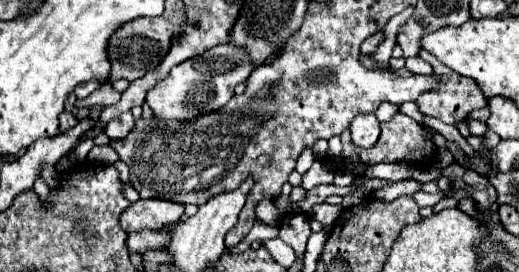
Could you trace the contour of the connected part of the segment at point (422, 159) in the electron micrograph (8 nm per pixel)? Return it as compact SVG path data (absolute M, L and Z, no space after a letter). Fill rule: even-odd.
M397 113L391 121L381 125L381 137L371 149L357 149L363 165L413 161L417 165L431 165L435 161L433 135L425 125L415 123L411 117Z

